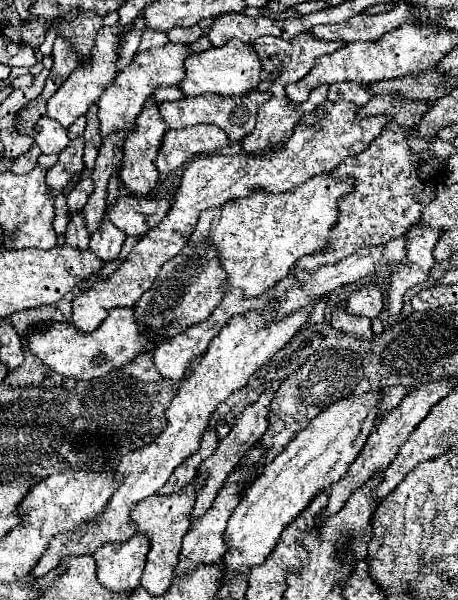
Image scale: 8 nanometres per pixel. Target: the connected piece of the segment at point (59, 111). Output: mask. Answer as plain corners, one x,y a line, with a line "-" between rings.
117,25
117,27
103,27
97,33
97,47
93,47
93,61
89,67
77,67
69,79
57,89
57,93
47,101
47,115
55,121
61,123
61,127
69,127
73,125
73,121
81,115
85,115
89,111
91,105
97,103
97,99
103,95
103,91
109,87
109,83
113,83
115,79
115,61
117,61
117,43
119,43
119,35
121,31
125,31
125,25

